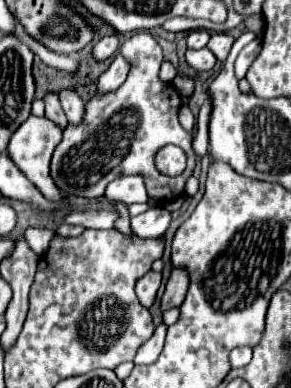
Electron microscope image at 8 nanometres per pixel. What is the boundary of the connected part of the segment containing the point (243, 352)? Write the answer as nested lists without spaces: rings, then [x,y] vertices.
[[[235,347],[231,351],[231,367],[243,367],[251,361],[251,349],[249,347]]]

